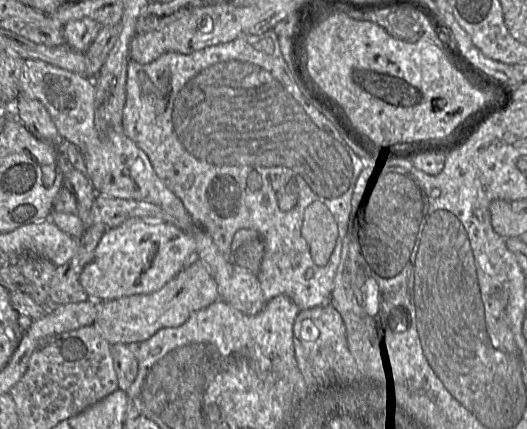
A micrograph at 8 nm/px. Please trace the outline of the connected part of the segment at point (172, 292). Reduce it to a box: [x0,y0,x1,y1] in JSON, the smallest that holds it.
[95,259,217,345]

